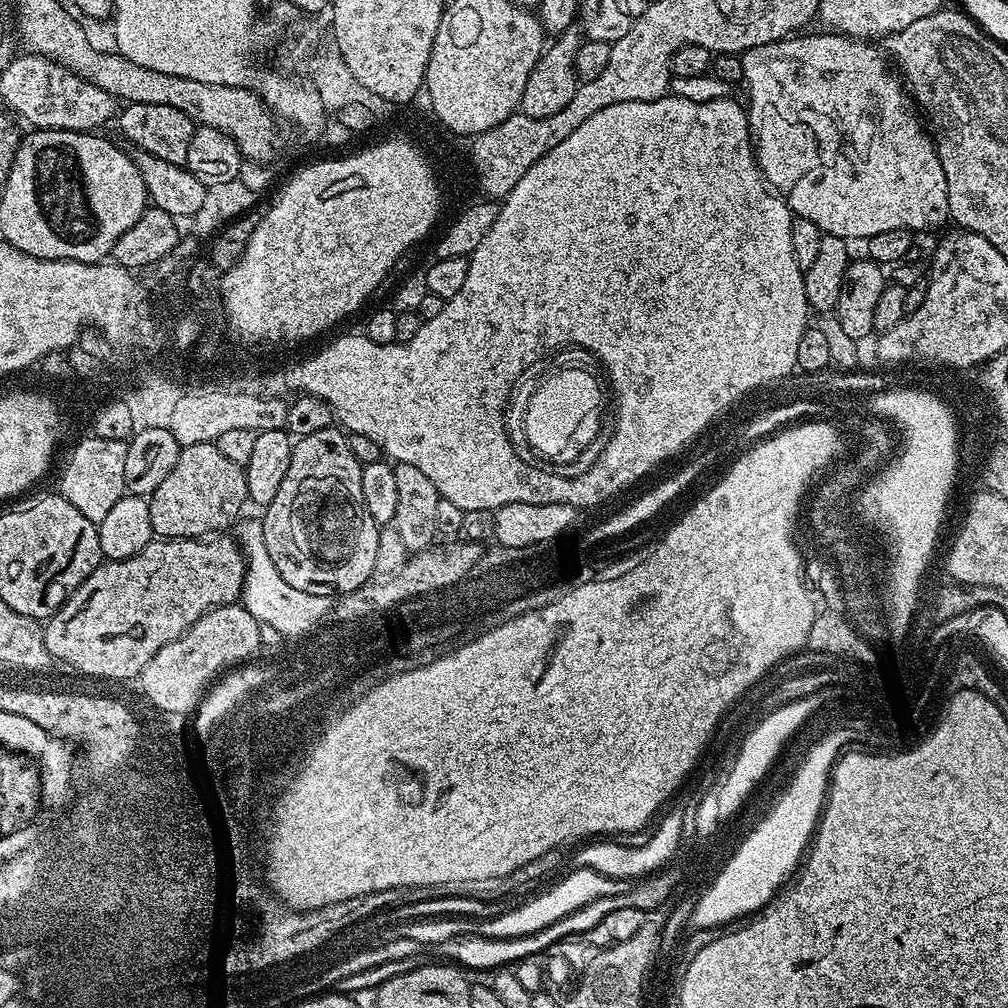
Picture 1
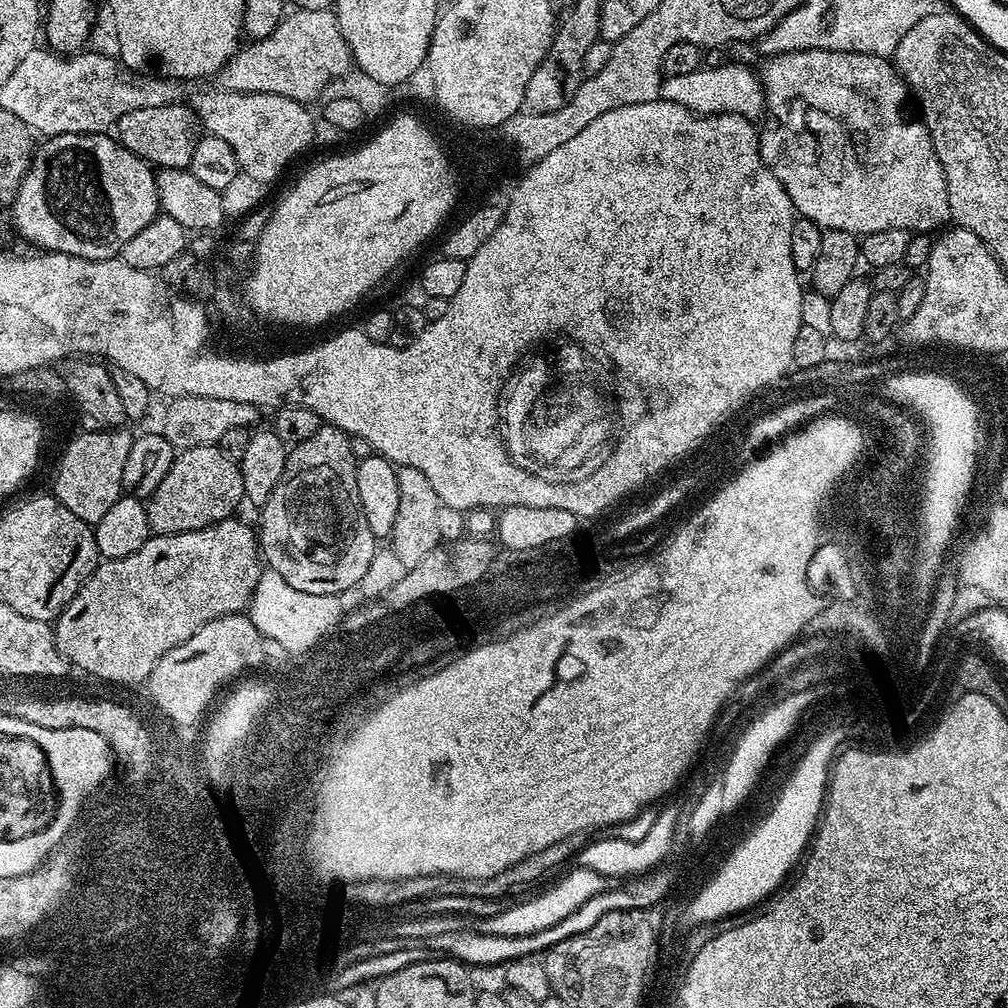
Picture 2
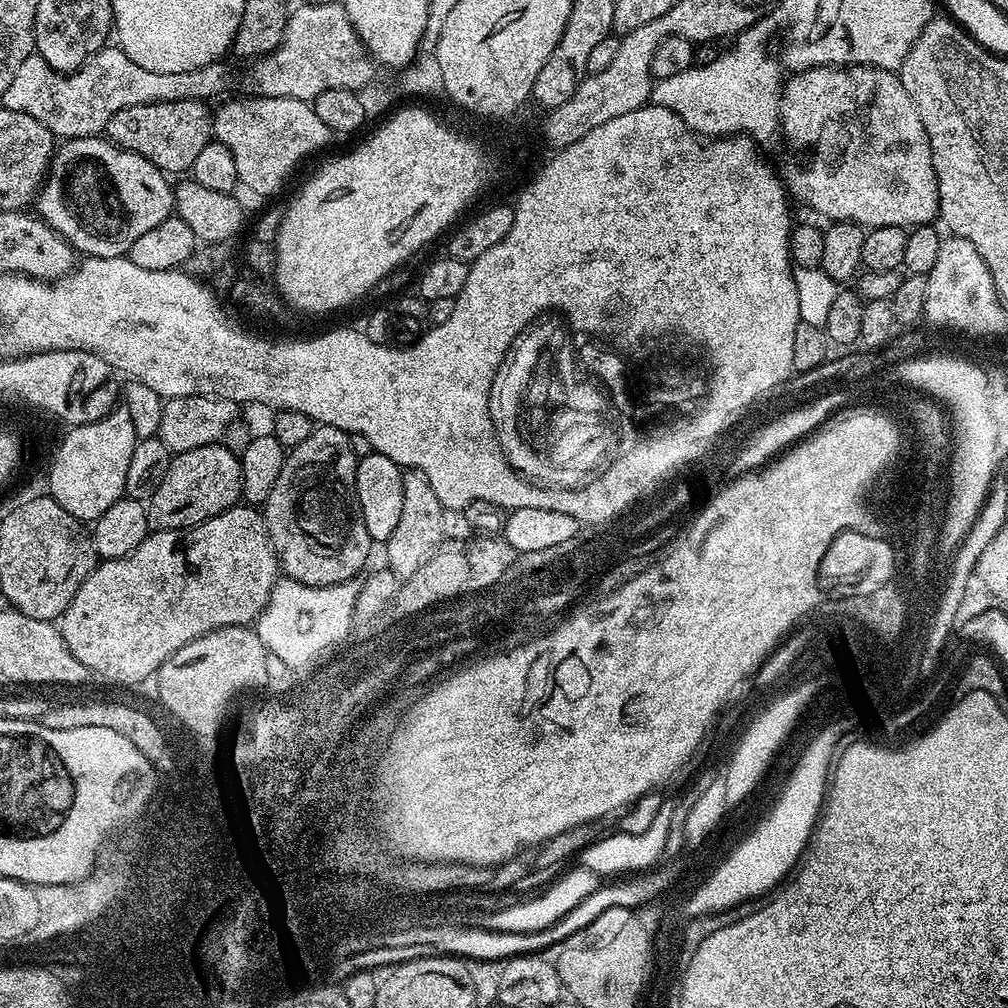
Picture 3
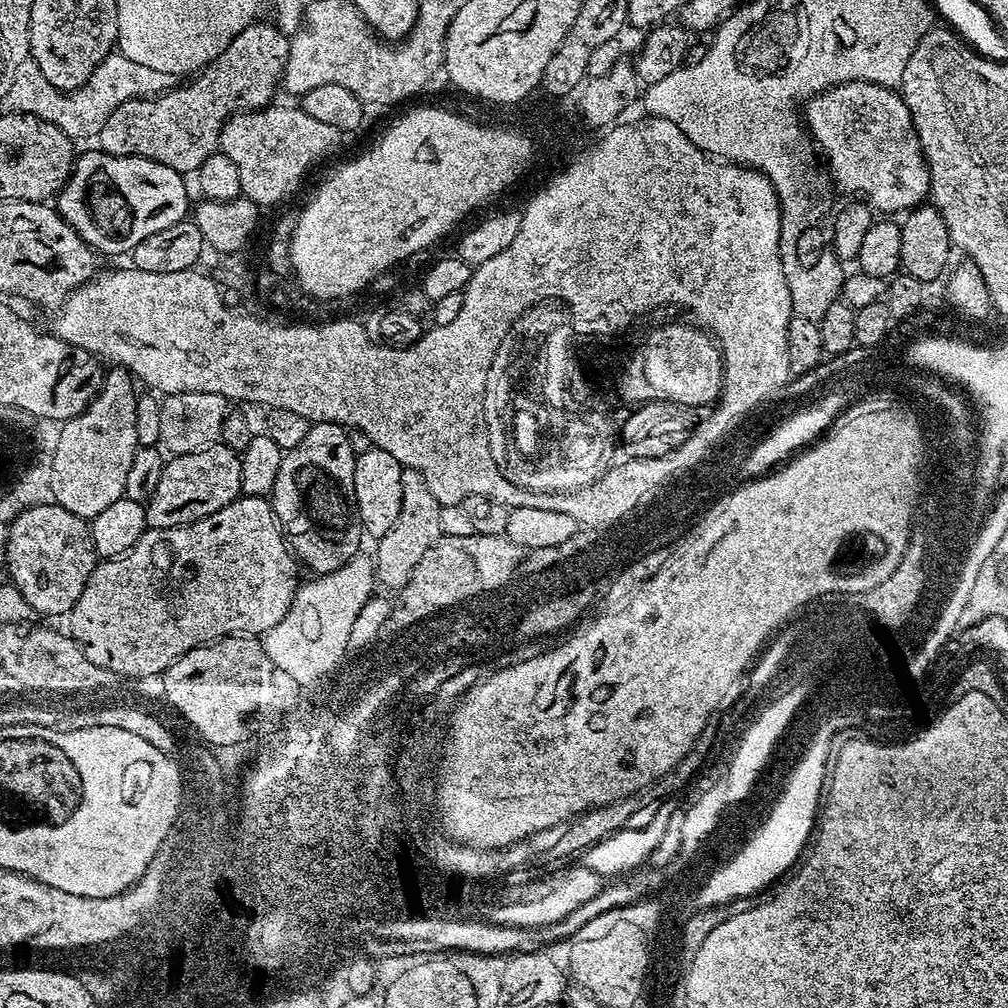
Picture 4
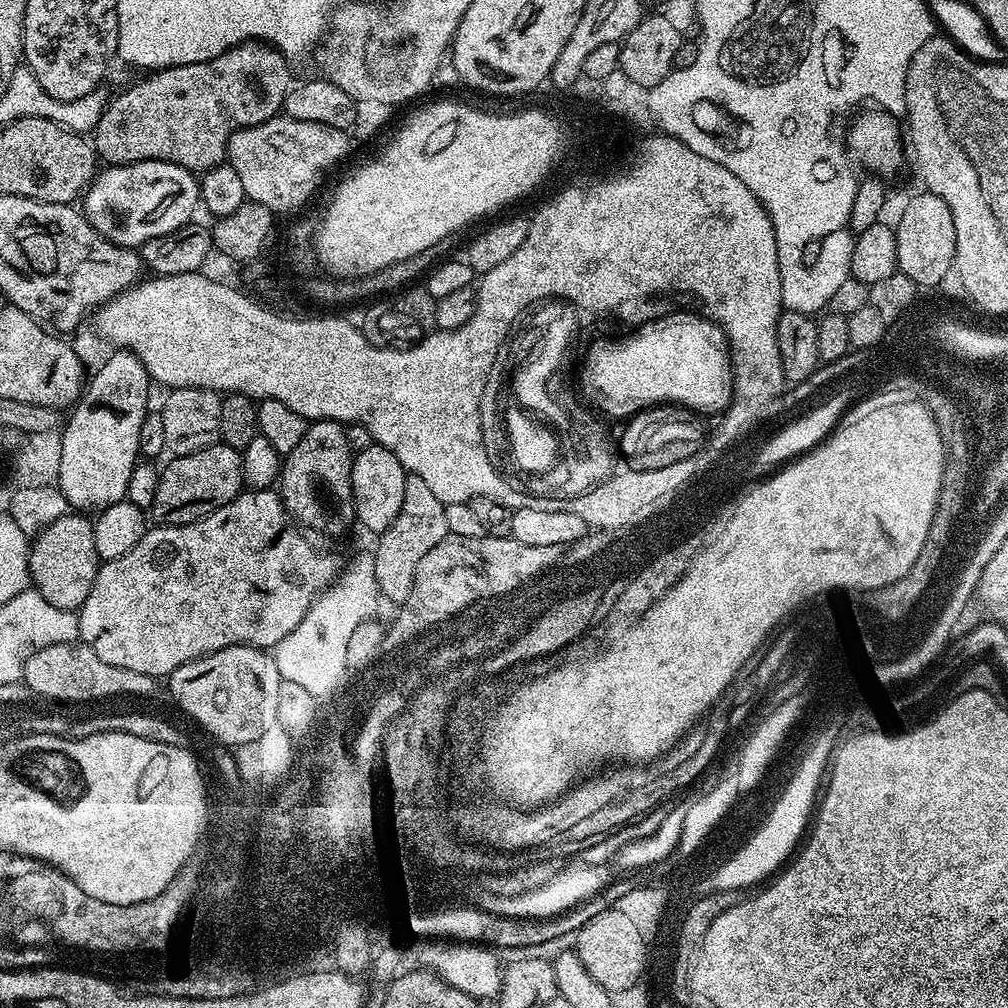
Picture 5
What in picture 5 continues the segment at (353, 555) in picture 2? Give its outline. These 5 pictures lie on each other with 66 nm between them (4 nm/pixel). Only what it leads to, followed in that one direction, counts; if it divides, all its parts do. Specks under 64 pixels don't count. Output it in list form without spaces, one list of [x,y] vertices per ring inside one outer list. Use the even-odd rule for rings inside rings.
[[[339,420],[309,423],[302,442],[294,446],[289,456],[283,457],[278,481],[278,495],[297,525],[328,536],[340,536],[347,530],[348,523],[353,523],[356,514],[352,504],[353,459],[346,427]]]

